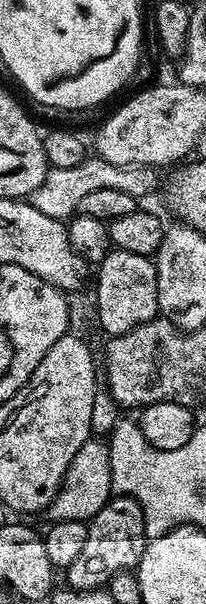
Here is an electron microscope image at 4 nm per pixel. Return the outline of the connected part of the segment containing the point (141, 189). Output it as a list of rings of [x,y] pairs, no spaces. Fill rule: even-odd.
[[[86,158],[78,166],[69,166],[67,170],[52,168],[30,197],[30,202],[42,214],[61,222],[67,221],[76,212],[78,202],[93,190],[123,190],[137,198],[150,193],[158,182],[157,169],[151,165],[126,165],[106,162],[99,158]]]

